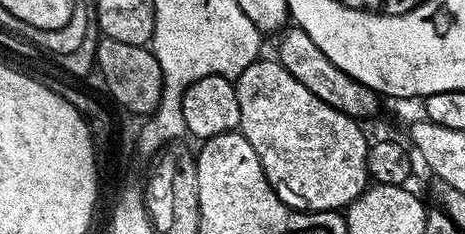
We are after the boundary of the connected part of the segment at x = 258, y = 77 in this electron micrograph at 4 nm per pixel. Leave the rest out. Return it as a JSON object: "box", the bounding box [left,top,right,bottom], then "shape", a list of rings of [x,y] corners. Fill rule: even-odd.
{"box":[234,58,369,214],"shape":[[[260,58],[244,70],[234,81],[237,106],[241,106],[241,122],[238,131],[253,146],[269,186],[281,198],[281,202],[292,210],[304,214],[316,212],[335,212],[346,209],[354,200],[363,195],[369,184],[366,167],[361,166],[364,149],[369,140],[363,137],[358,119],[346,116],[321,98],[317,98],[289,70],[285,70],[278,59]]]}

